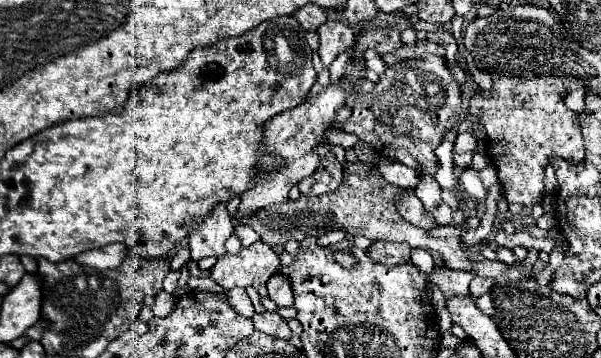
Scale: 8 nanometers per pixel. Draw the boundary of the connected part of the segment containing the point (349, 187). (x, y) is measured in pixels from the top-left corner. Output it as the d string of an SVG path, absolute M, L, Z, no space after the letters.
M348 163L344 169L346 169L344 183L336 191L312 197L300 195L298 201L288 199L280 205L264 207L264 209L260 209L260 213L252 213L252 217L246 217L244 225L252 227L262 237L262 241L268 243L270 247L286 245L286 241L290 241L290 239L304 241L304 237L322 237L328 231L346 229L346 235L350 235L350 237L364 235L372 241L376 241L376 239L404 241L410 247L438 251L450 269L472 271L480 277L494 277L498 281L514 281L514 279L524 279L530 275L530 273L520 273L514 267L506 267L500 261L486 261L478 253L462 251L460 237L462 237L464 229L474 229L480 225L478 217L466 217L462 225L439 226L434 228L434 231L420 229L408 221L404 221L404 217L400 217L400 213L396 209L396 195L402 193L404 189L388 185L388 181L384 181L384 177L380 177L380 173L372 165Z

